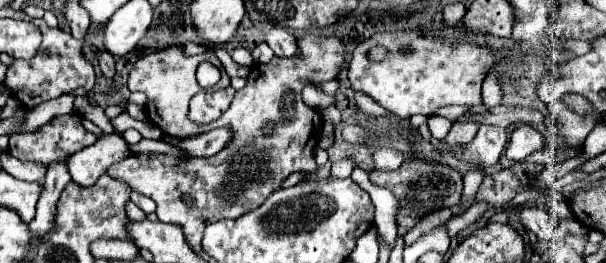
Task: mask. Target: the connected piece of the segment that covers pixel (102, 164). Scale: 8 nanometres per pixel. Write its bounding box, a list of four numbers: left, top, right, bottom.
[69,134,133,186]

